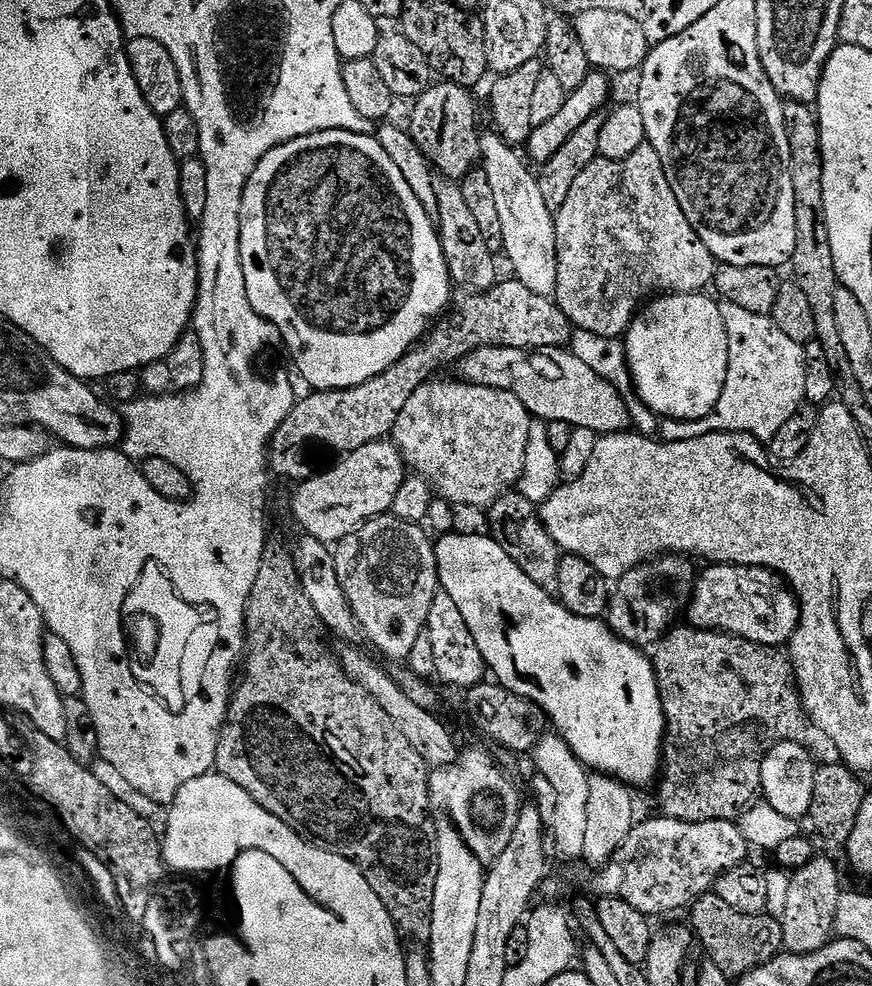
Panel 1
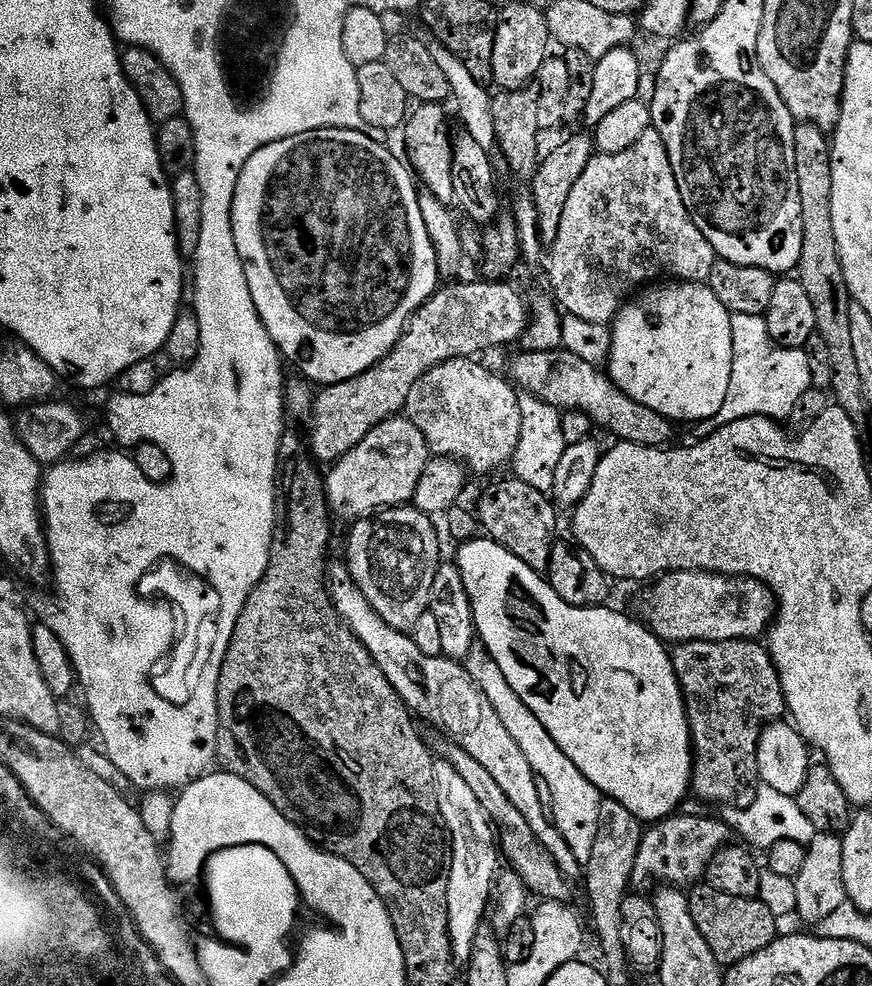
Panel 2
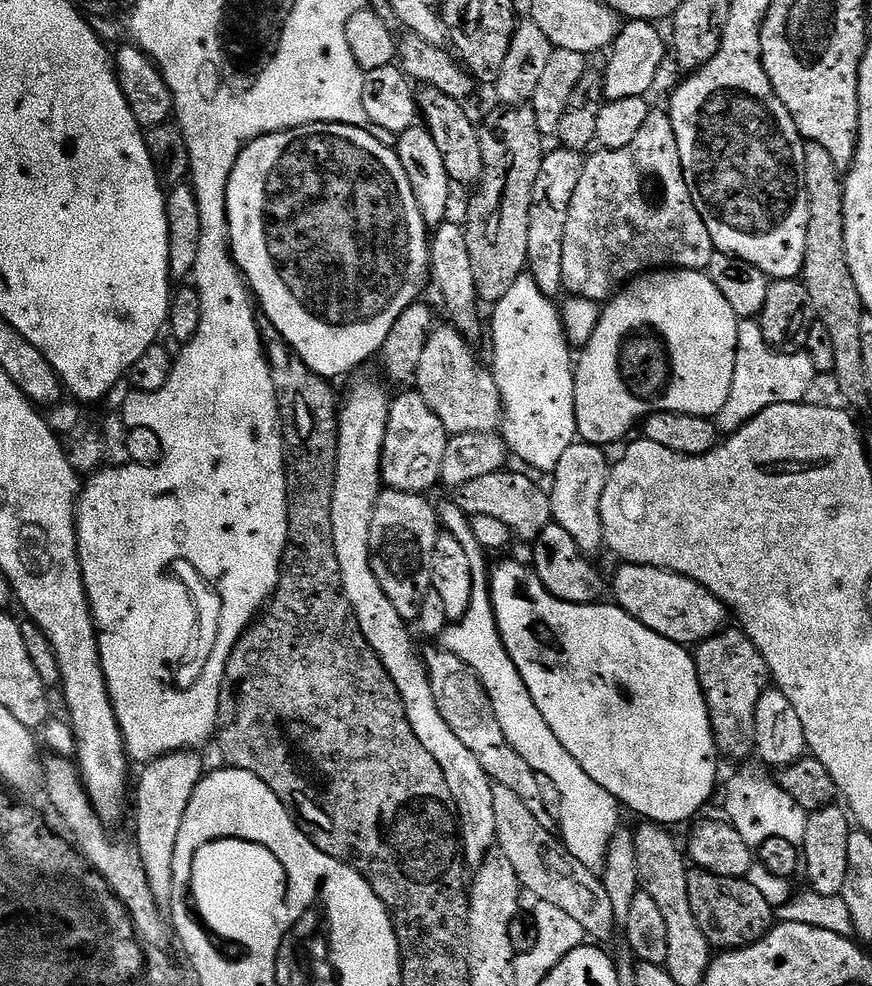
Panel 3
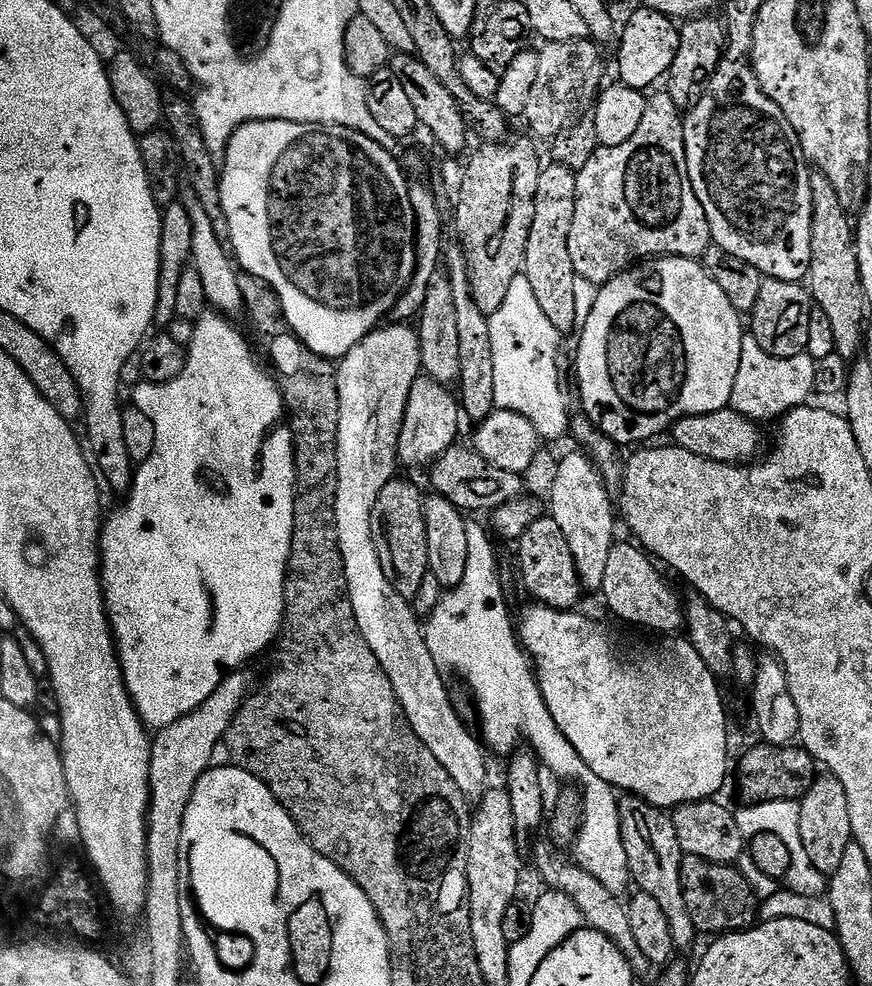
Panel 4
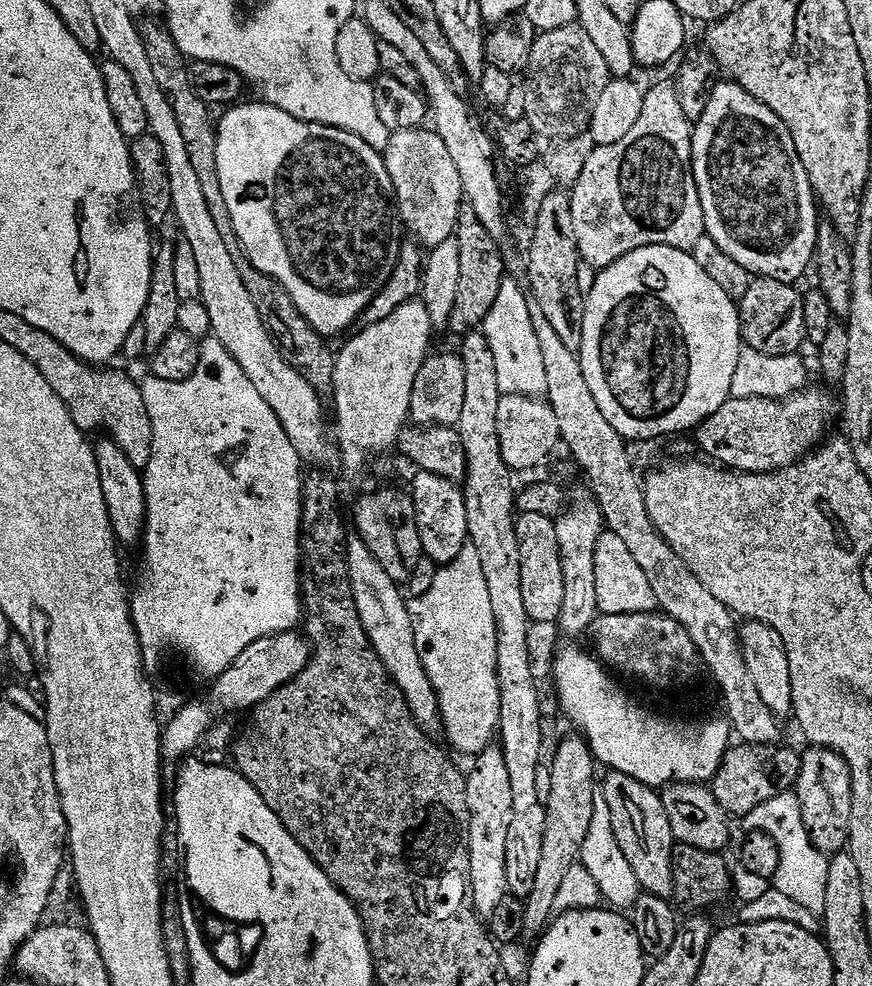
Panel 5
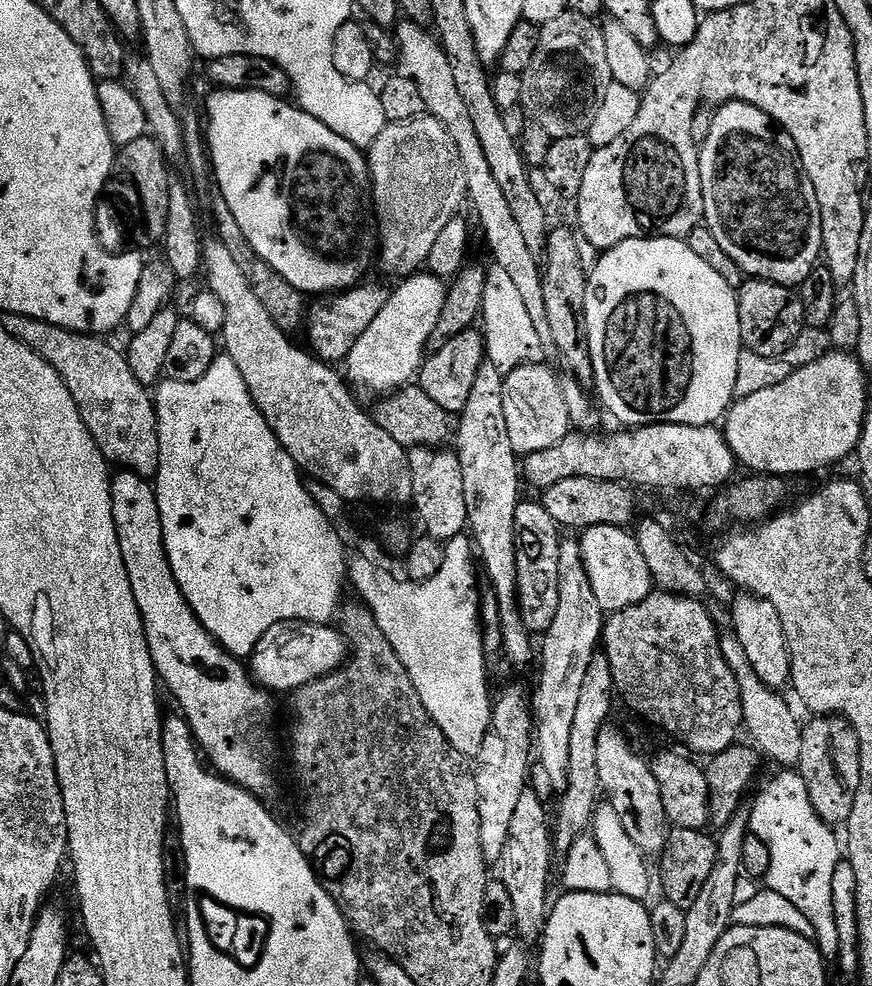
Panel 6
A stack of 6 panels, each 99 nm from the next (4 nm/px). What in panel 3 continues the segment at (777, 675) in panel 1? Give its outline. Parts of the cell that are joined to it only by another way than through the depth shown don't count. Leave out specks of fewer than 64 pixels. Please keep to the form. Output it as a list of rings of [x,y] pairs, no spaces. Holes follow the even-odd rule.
[[[739,627],[721,630],[695,645],[698,682],[706,700],[717,749],[728,756],[752,756],[756,746],[754,718],[758,698],[769,687],[768,667],[762,654]]]

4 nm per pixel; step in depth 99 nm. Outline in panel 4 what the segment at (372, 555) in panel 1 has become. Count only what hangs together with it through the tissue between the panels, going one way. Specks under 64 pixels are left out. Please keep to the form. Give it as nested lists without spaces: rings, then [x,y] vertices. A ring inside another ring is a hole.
[[[393,478],[382,486],[382,494],[378,494],[378,502],[374,502],[372,511],[372,541],[378,550],[378,558],[382,562],[382,570],[390,579],[392,585],[406,598],[415,598],[418,586],[430,575],[428,571],[428,551],[426,550],[426,518],[424,517],[425,497],[408,480]]]

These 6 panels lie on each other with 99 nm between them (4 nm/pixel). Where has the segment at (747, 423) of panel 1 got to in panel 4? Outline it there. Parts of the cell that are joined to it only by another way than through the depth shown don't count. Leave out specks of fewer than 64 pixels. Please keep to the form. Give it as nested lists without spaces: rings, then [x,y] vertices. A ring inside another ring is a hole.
[[[751,334],[745,335],[742,342],[742,362],[738,362],[738,378],[734,378],[731,409],[742,414],[747,420],[761,422],[782,418],[787,412],[795,408],[803,408],[813,399],[814,370],[816,361],[807,352],[798,354],[794,358],[774,358],[758,346]]]

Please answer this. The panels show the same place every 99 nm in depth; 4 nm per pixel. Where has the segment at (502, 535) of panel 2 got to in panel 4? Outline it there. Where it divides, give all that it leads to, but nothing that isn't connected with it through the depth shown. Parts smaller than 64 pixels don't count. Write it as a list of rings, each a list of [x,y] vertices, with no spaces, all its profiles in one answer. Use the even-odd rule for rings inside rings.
[[[460,447],[448,448],[438,457],[435,464],[431,465],[431,491],[435,495],[446,498],[465,514],[480,514],[476,512],[488,514],[504,503],[525,495],[525,477],[521,473],[498,470],[493,464],[487,464],[471,447]]]

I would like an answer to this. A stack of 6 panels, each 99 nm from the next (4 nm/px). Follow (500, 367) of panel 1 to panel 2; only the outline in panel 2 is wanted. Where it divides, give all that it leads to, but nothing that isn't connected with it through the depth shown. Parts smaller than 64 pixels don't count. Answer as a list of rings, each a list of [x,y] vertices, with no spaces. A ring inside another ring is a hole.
[[[565,350],[550,352],[521,351],[521,356],[512,364],[517,380],[531,396],[537,396],[561,410],[587,412],[597,429],[613,432],[625,444],[641,444],[647,448],[662,448],[673,443],[673,421],[667,420],[658,410],[634,402],[618,386],[609,380],[599,367],[584,362]]]

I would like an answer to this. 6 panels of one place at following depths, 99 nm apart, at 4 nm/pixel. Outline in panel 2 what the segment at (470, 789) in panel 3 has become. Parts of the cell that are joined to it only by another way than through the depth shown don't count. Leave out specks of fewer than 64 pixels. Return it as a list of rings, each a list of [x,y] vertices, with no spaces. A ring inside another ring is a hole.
[[[453,764],[436,765],[436,793],[444,827],[450,837],[450,863],[448,865],[448,929],[452,943],[452,959],[467,962],[472,958],[476,935],[485,923],[484,910],[489,909],[494,896],[494,885],[502,856],[498,851],[496,829],[489,820],[482,802],[470,790],[466,778],[458,774]]]

